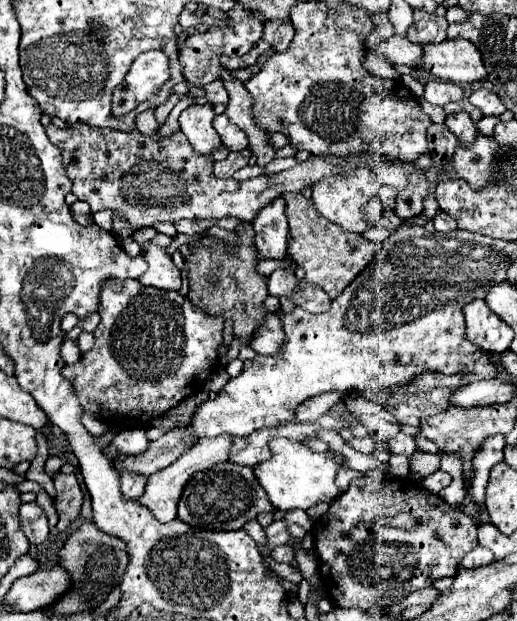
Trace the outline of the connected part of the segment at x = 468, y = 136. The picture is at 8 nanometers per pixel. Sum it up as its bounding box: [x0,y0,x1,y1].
[444,110,476,144]

